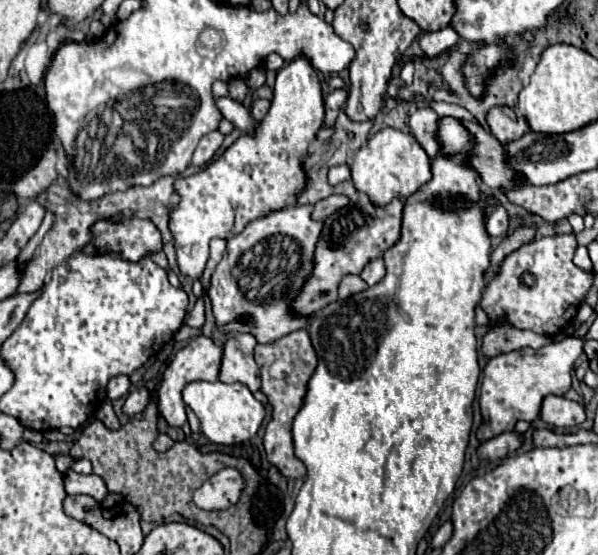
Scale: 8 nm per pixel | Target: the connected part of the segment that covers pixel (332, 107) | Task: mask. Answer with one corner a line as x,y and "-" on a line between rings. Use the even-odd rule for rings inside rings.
335,89
333,93
329,93
325,97
325,125
333,125
335,119
339,117
339,113
343,111
345,103
347,103
349,91
347,89

